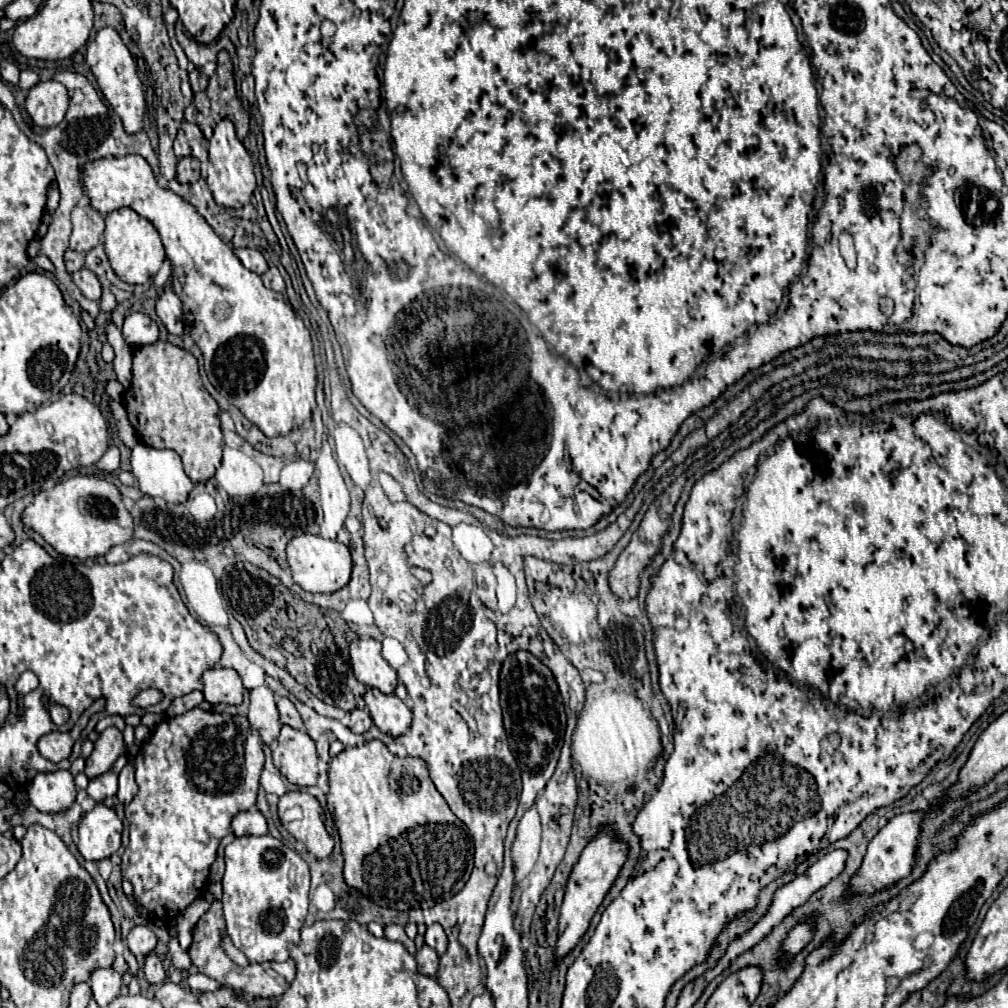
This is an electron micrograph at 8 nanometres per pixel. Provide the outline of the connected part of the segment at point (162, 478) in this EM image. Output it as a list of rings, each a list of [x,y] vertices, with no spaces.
[[[136,444],[130,464],[142,494],[160,496],[170,504],[184,504],[194,488],[194,482],[182,470],[182,460],[174,450],[156,450]]]

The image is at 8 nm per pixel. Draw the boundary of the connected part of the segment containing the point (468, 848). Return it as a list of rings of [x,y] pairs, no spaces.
[[[370,740],[364,746],[344,748],[330,762],[328,780],[327,809],[340,832],[344,880],[348,886],[360,890],[378,906],[396,910],[420,908],[424,902],[426,906],[434,906],[464,888],[472,872],[474,842],[466,824],[452,814],[446,800],[436,790],[424,760],[398,758],[380,740]]]

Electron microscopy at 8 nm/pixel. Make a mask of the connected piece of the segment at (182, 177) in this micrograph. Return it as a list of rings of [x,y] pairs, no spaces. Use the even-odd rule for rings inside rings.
[[[192,156],[180,158],[176,180],[180,184],[194,184],[198,178],[200,178],[200,162],[196,158],[192,158]]]

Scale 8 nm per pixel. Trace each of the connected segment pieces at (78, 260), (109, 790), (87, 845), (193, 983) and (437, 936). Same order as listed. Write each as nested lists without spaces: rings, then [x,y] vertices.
[[[68,250],[66,256],[64,256],[64,260],[66,260],[66,270],[68,270],[70,274],[74,274],[74,272],[78,272],[78,270],[84,268],[84,254],[82,254],[82,252]]]
[[[106,772],[94,780],[90,780],[88,796],[92,796],[96,802],[102,802],[104,798],[114,798],[118,790],[118,776],[114,772]]]
[[[96,804],[78,824],[78,850],[84,860],[100,862],[120,848],[122,822],[112,808]]]
[[[194,974],[194,976],[188,976],[188,986],[192,988],[192,992],[206,992],[206,990],[216,990],[220,988],[220,984],[212,978],[208,978],[206,974]]]
[[[432,924],[432,926],[428,926],[428,930],[426,930],[426,944],[428,946],[432,946],[440,956],[446,952],[446,934],[444,934],[444,930],[440,928],[440,924]]]

